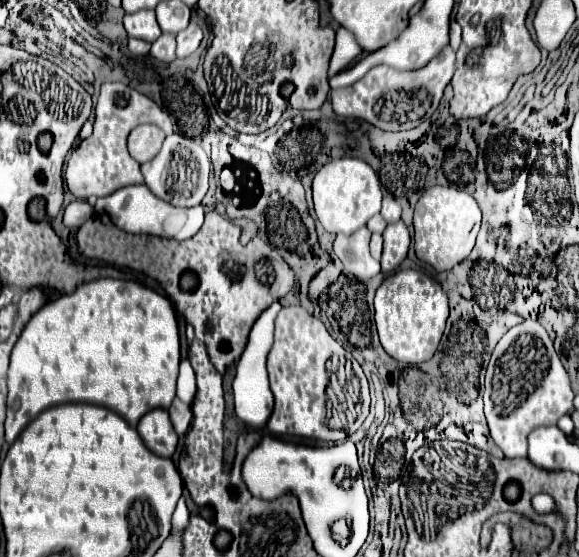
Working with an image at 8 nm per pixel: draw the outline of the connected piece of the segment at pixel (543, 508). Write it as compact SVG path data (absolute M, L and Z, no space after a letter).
M537 494L532 499L532 506L538 514L548 514L554 512L556 505L551 496L547 494Z

